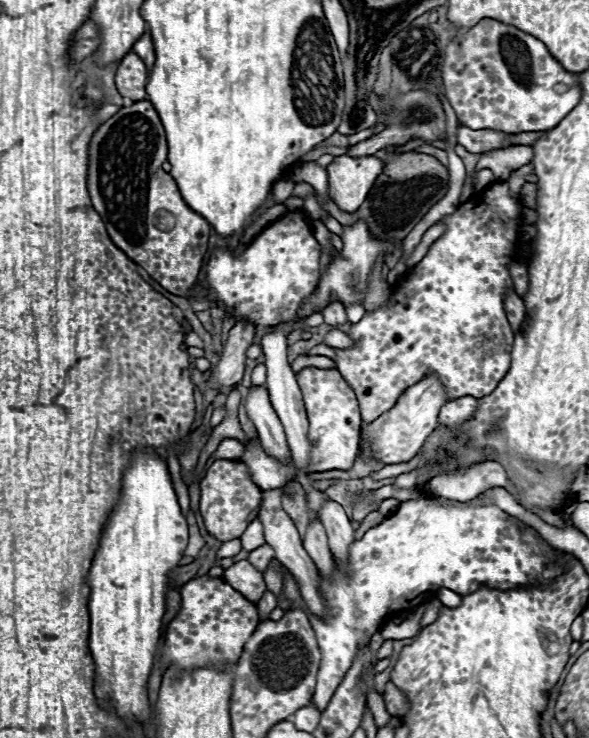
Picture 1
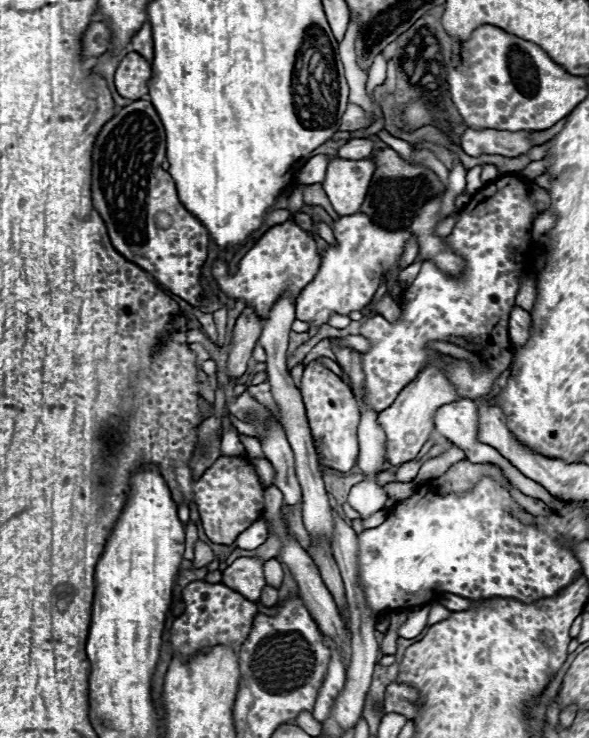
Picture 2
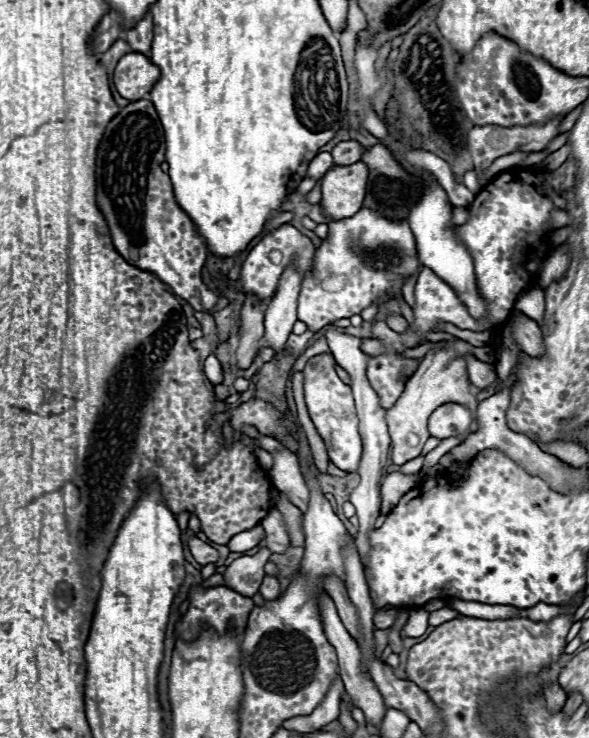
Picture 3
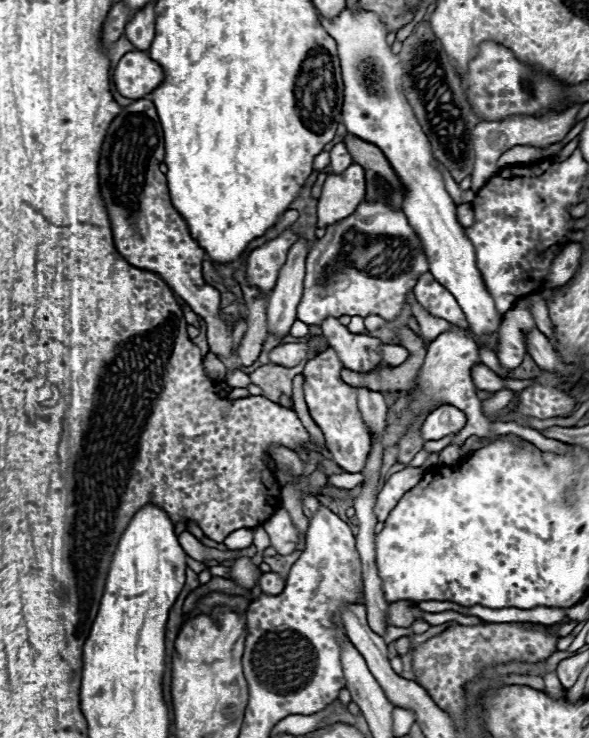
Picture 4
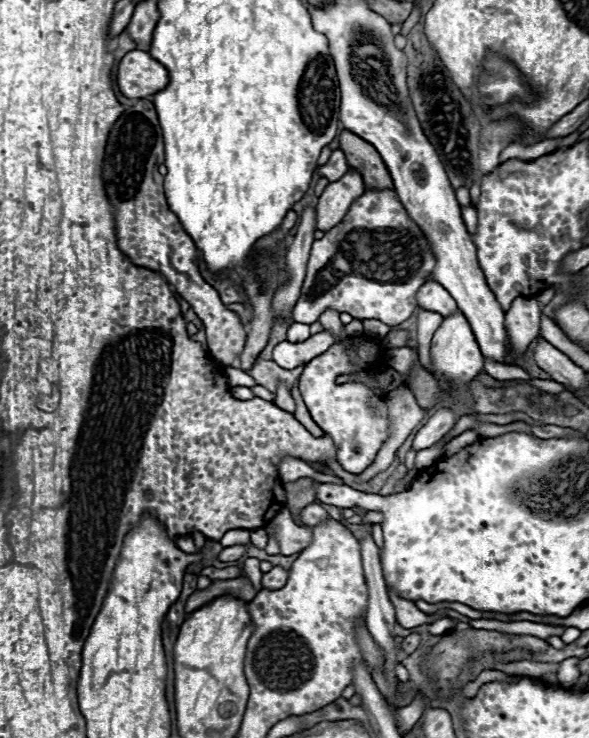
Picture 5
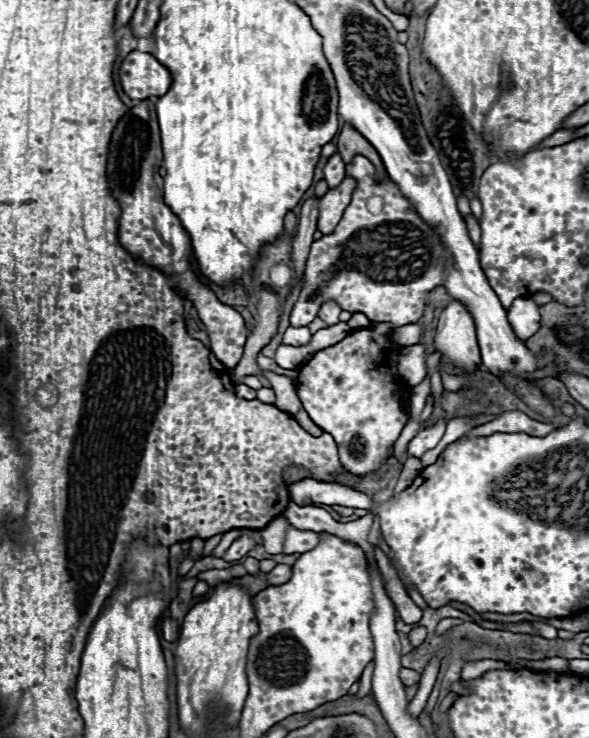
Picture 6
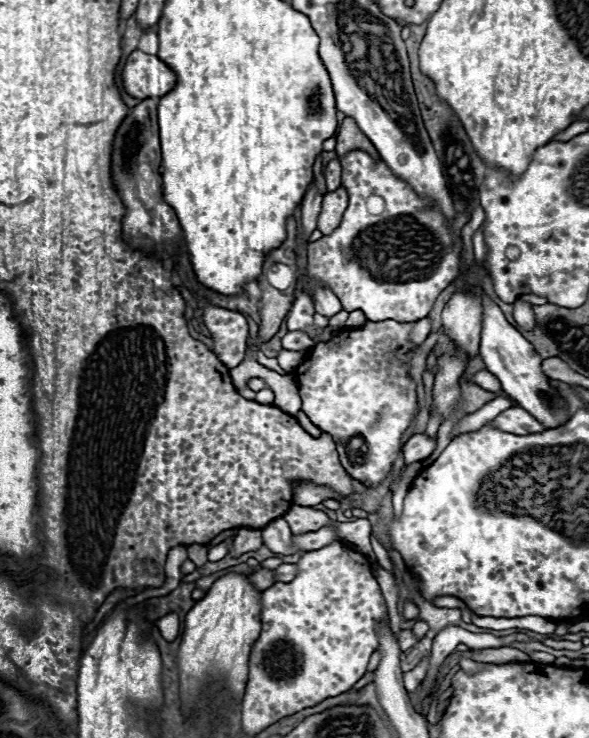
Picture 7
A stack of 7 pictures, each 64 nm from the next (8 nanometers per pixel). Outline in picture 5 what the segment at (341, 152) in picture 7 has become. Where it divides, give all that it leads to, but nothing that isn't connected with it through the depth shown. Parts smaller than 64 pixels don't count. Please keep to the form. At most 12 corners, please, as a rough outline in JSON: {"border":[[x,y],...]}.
{"border":[[344,130],[340,148],[368,190],[394,190],[374,146]]}

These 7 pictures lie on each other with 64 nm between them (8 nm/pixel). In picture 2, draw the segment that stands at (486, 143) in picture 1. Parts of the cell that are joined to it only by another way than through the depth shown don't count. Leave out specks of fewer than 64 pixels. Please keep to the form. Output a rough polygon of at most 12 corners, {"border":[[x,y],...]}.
{"border":[[466,128],[466,154],[520,156],[530,132]]}

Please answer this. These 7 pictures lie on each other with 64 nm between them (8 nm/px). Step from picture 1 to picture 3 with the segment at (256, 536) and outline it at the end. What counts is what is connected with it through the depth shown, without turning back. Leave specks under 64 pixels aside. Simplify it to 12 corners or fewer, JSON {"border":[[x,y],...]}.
{"border":[[258,526],[236,534],[228,548],[246,552],[258,546]]}

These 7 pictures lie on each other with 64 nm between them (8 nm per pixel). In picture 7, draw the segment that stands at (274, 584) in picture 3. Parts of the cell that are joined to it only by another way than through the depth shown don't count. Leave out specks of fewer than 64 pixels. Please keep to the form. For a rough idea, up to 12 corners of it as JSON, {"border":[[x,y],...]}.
{"border":[[294,564],[274,570],[274,582],[290,582],[296,576]]}

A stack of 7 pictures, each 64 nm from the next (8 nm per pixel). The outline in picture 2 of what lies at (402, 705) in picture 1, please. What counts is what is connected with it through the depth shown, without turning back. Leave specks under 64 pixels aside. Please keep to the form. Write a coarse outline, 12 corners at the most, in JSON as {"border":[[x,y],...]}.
{"border":[[388,684],[384,712],[418,716],[418,692]]}

